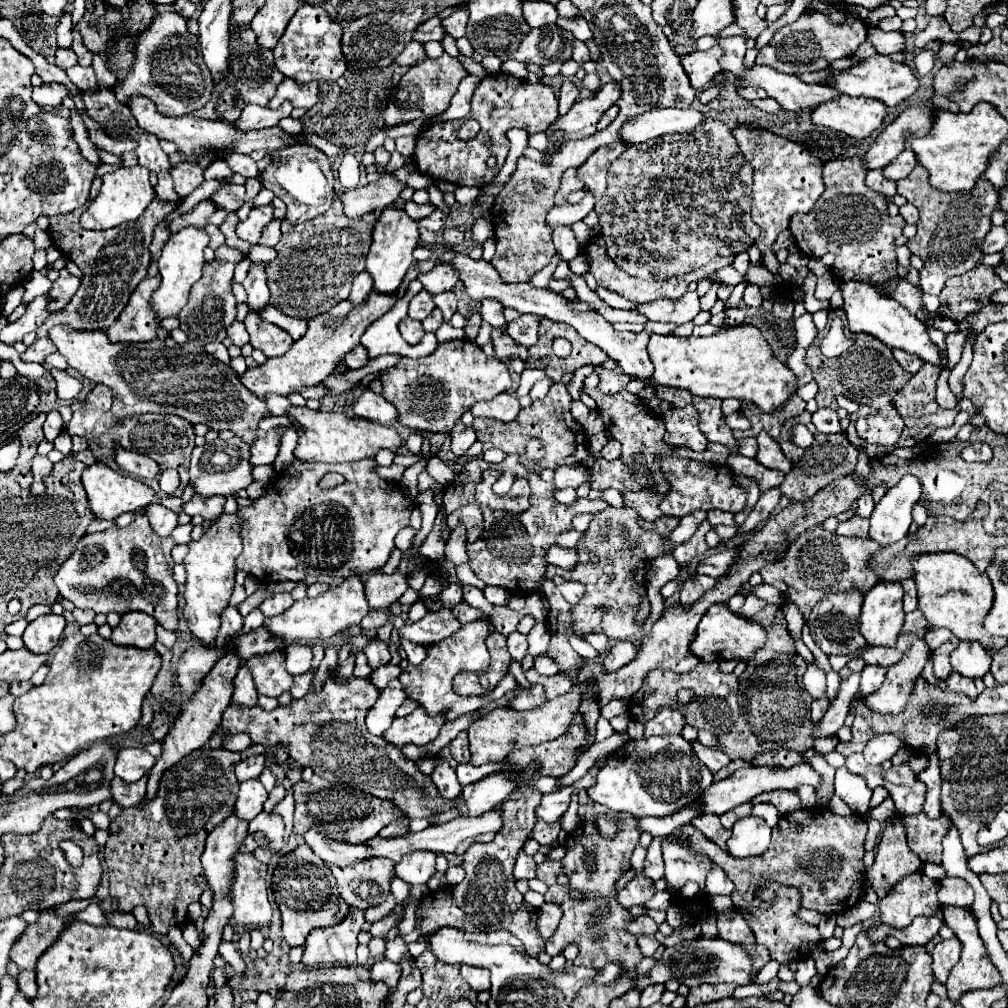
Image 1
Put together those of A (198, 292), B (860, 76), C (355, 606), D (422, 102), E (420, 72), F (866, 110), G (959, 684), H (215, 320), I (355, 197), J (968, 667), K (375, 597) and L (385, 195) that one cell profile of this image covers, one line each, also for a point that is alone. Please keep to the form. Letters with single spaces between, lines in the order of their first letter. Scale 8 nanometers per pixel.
A H
B
C
D E
F
G
I L
J
K

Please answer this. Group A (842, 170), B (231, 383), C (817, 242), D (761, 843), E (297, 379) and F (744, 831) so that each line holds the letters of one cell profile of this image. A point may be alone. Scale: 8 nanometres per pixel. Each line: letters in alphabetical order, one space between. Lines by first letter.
A C
B
D F
E

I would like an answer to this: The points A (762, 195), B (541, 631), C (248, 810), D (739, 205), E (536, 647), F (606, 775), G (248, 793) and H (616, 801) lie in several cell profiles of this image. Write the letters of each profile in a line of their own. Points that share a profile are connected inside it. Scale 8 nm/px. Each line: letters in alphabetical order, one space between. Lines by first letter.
A
B E
C G
D
F H

